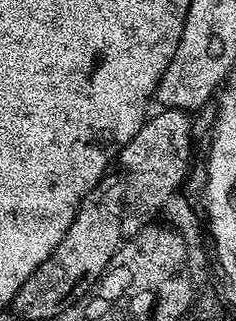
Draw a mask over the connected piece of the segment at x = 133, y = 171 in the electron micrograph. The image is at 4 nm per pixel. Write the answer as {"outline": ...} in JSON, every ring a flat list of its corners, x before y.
{"outline":[[163,107,158,111,159,113,155,114,154,112,151,116,148,116,141,130,133,135,133,139,125,145,117,158,118,165,121,165,127,177,126,181,124,175,125,201,130,209,157,209,161,203,167,201,167,197,169,197,167,193,179,189,189,175,189,164,187,165,187,162,190,162,191,155,185,152,185,143,177,143,177,109]]}

